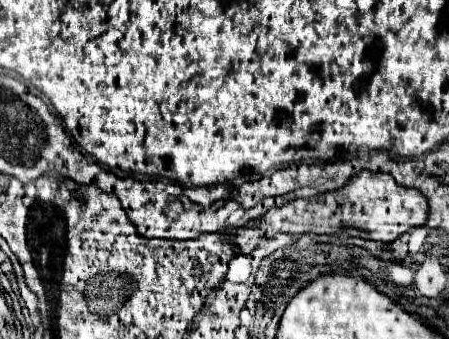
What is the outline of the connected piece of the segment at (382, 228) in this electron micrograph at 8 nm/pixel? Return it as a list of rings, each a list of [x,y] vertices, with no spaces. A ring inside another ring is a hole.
[[[367,170],[359,172],[359,176],[353,176],[347,186],[335,192],[327,192],[325,196],[357,196],[357,236],[383,244],[397,240],[411,226],[427,224],[429,218],[427,198],[415,188],[397,186],[395,180],[391,180],[387,174],[371,174]]]

